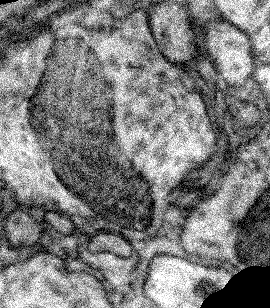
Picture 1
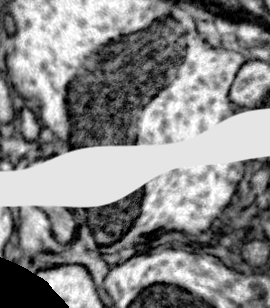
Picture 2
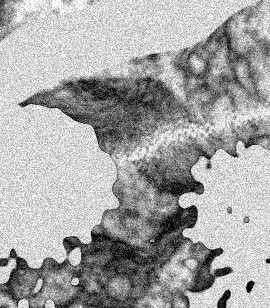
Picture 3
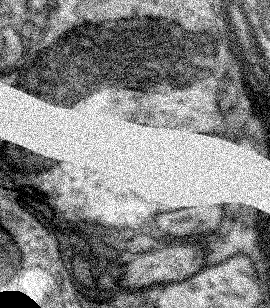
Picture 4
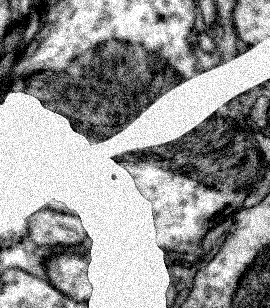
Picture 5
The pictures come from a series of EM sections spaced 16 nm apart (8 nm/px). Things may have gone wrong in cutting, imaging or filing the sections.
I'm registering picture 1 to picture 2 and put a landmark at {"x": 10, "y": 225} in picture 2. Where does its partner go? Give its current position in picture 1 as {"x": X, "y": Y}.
{"x": 97, "y": 281}

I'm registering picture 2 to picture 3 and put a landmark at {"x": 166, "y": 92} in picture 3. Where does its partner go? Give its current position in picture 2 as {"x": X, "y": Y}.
{"x": 69, "y": 114}

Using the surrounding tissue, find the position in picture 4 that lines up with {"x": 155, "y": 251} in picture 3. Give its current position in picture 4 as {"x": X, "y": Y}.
{"x": 54, "y": 221}

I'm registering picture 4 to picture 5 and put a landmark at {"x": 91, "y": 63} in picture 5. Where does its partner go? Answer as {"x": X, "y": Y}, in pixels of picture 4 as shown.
{"x": 161, "y": 27}

